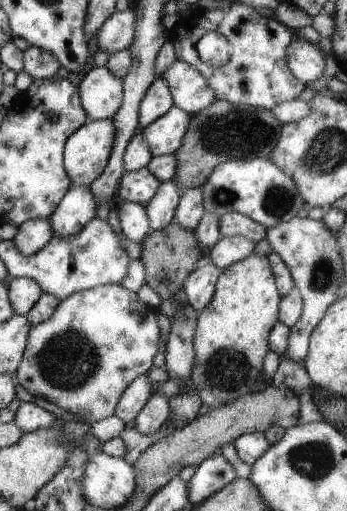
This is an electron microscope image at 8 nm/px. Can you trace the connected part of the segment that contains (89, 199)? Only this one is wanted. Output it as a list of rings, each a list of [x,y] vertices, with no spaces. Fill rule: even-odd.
[[[72,186],[49,220],[54,233],[75,236],[96,216],[97,201],[89,186]]]

